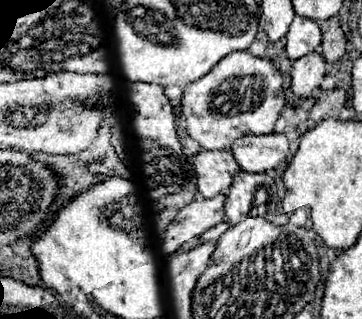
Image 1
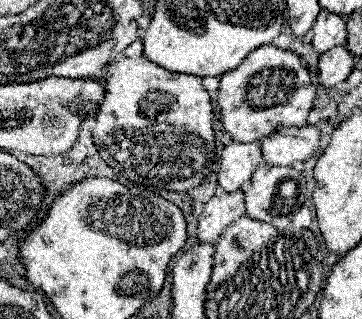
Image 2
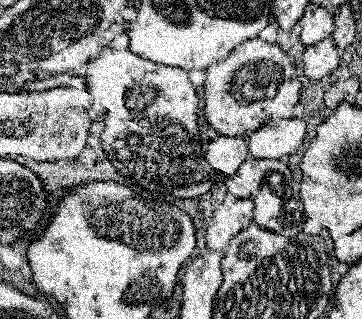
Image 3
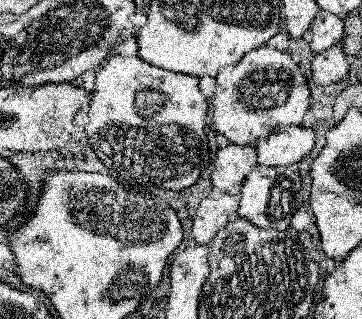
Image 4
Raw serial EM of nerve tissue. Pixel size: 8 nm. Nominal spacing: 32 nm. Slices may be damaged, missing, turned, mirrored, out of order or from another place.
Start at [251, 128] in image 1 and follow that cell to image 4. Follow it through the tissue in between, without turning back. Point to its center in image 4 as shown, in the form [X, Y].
[268, 90]

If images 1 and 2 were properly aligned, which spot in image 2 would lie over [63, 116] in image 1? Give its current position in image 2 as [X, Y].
[46, 119]

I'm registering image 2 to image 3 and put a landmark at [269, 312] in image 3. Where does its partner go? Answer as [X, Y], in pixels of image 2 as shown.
[257, 305]

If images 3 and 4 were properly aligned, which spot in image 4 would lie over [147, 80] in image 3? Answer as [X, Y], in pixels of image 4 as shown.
[159, 87]

